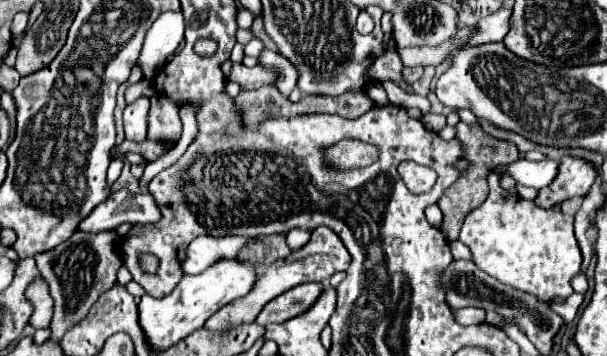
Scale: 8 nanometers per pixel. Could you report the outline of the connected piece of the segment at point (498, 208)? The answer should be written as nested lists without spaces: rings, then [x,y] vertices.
[[[493,171],[487,175],[487,181],[487,201],[465,215],[457,237],[471,249],[475,265],[497,281],[531,291],[543,301],[555,295],[563,299],[573,295],[571,279],[581,271],[581,251],[573,235],[573,217],[555,209],[541,209],[533,201],[505,191],[499,175]]]

